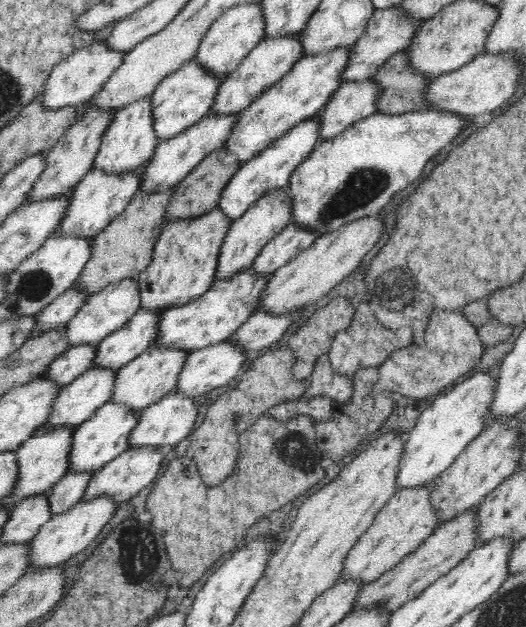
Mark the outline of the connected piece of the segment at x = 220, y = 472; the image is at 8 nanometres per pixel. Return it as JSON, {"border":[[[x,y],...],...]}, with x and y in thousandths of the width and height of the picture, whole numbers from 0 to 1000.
{"border":[[[430,628],[414,630],[395,651],[384,676],[365,689],[361,703],[354,708],[365,713],[365,730],[395,775],[411,775],[411,769],[422,769],[445,750],[454,726],[454,692],[449,691],[445,679],[445,657],[437,660],[430,641],[433,641]]]}

